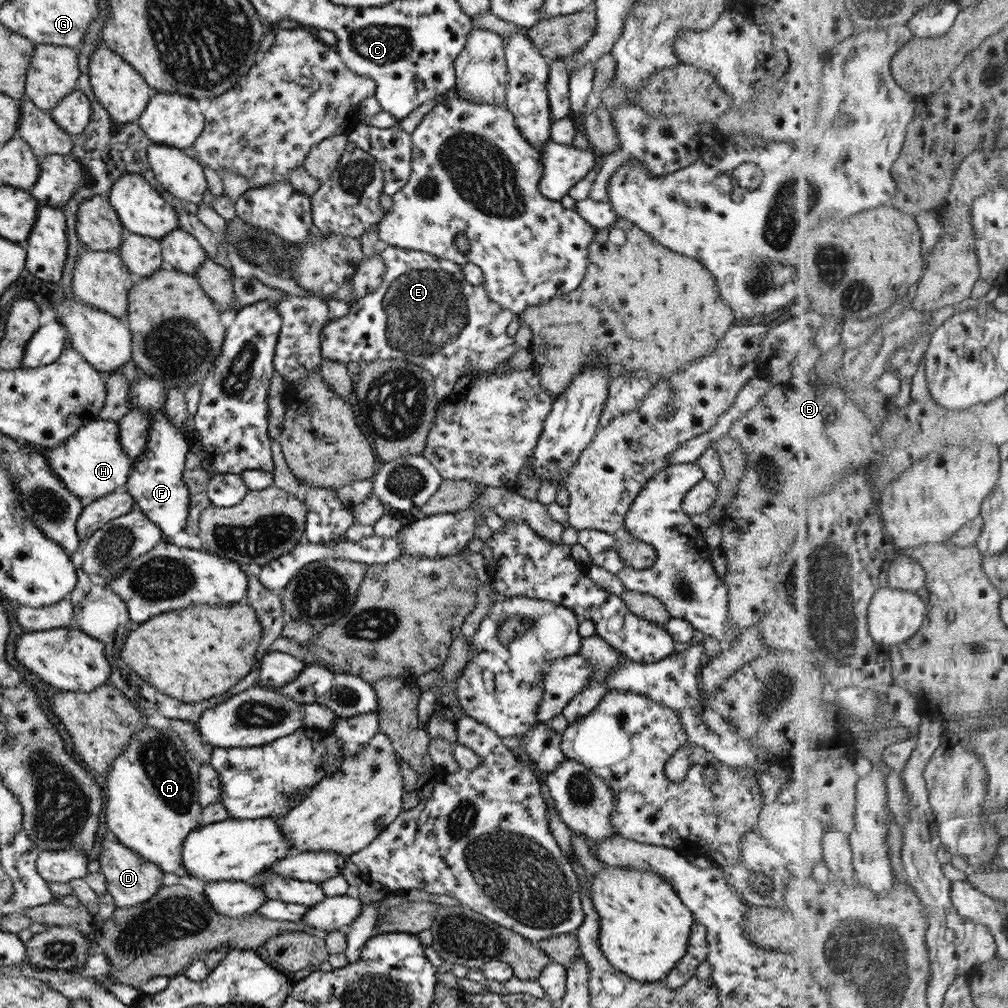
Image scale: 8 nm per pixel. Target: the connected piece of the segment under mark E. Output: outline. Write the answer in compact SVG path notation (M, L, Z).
M379 244L376 249L386 268L382 281L373 292L351 300L344 316L326 321L320 330L320 356L341 364L356 362L364 365L373 360L395 359L423 367L433 377L436 413L453 393L458 378L468 374L467 369L470 373L488 375L508 362L517 346L513 337L507 336L506 326L515 314L489 300L482 285L465 282L461 266L450 260L384 244Z

